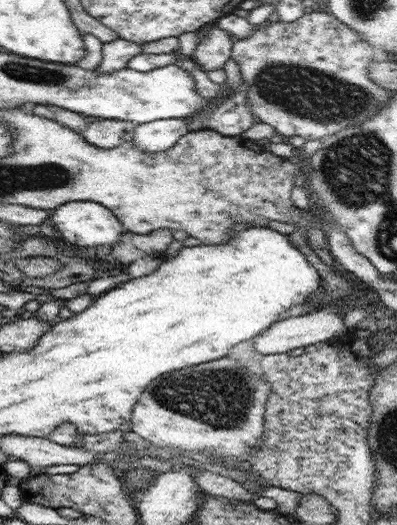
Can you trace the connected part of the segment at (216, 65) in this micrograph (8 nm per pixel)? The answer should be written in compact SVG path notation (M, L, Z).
M211 28L197 45L192 60L205 72L222 69L232 55L233 41L223 28Z

